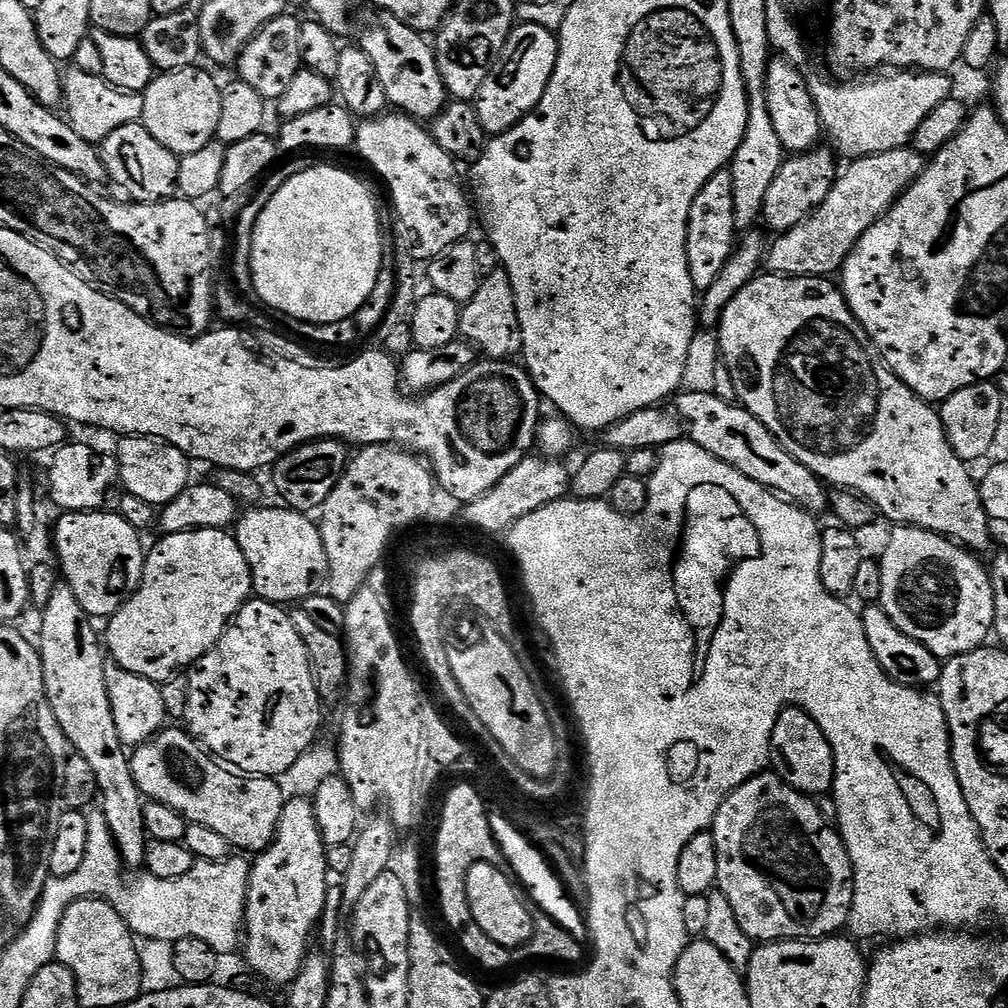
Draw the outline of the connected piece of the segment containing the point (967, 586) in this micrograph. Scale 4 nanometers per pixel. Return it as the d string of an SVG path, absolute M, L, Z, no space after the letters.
M896 526L891 530L892 537L884 548L884 556L879 557L882 570L879 607L890 614L894 626L898 626L902 634L922 642L922 646L926 646L926 650L930 650L930 654L937 656L941 662L981 647L994 628L992 578L989 569L980 565L981 557L955 540L948 540L936 532L927 532L925 528Z

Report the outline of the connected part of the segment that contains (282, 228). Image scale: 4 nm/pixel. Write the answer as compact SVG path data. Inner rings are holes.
M328 164L310 166L302 173L294 173L266 202L256 220L250 241L252 250L252 288L264 304L285 317L304 320L308 324L329 324L351 320L357 310L370 298L374 282L386 254L380 237L380 216L372 192L352 172L331 168Z

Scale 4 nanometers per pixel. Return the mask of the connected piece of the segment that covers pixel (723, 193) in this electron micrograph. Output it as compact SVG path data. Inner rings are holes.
M731 171L716 172L698 190L688 215L688 237L686 238L686 258L690 278L697 293L704 293L714 286L730 258L733 248L738 243L738 229L734 214L734 178Z

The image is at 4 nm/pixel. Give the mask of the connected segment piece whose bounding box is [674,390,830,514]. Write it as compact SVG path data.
M711 390L683 392L675 397L674 412L686 429L687 439L694 441L702 450L714 454L714 458L718 458L721 464L734 466L734 470L746 474L746 478L800 505L806 512L820 514L823 508L825 511L829 507L830 496L824 481L818 479L809 468L802 466L798 458L790 455L780 445L778 438L774 438L772 431L758 422L758 418L754 418L754 414L750 414L747 408L731 400L718 398Z

